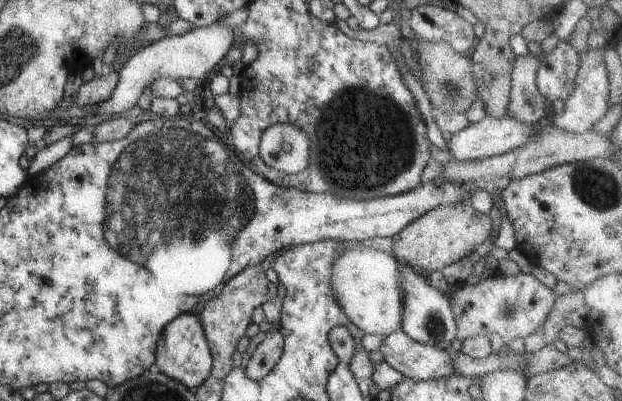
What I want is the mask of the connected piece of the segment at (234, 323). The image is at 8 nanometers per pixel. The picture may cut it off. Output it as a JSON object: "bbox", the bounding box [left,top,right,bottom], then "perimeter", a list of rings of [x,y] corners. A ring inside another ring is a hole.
{"bbox":[197,263,272,381],"perimeter":[[[260,263],[245,266],[238,271],[228,282],[225,282],[222,290],[212,298],[209,298],[197,317],[208,341],[211,354],[211,369],[209,376],[223,381],[230,369],[234,366],[231,362],[232,353],[235,351],[239,338],[244,336],[246,326],[251,323],[250,315],[256,306],[260,306],[272,295],[272,287],[264,276],[265,271]]]}

